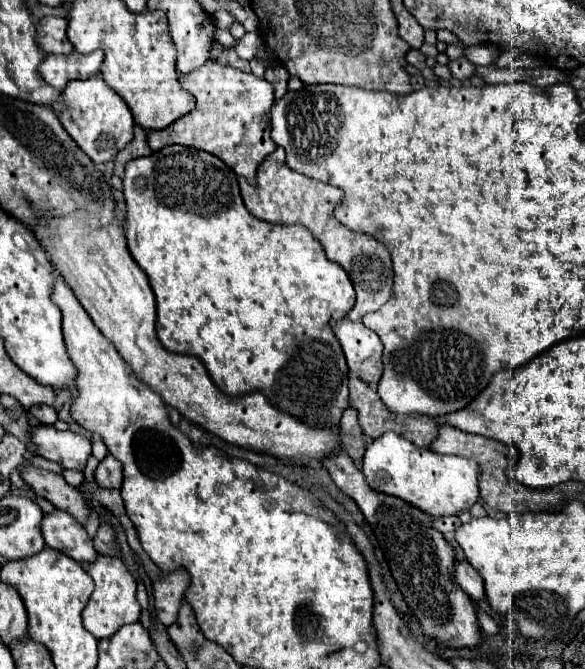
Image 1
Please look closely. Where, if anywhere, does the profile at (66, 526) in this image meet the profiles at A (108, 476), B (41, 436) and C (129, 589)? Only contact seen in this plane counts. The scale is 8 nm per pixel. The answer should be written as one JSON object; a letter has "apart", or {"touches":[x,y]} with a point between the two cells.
{"A":"apart","B":"apart","C":{"touches":[91,561]}}

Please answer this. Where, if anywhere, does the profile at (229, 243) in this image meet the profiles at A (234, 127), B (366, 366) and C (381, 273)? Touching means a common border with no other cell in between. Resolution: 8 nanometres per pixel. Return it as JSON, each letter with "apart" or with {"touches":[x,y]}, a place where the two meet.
{"A":{"touches":[203,151]},"B":{"touches":[339,342]},"C":{"touches":[311,235]}}

